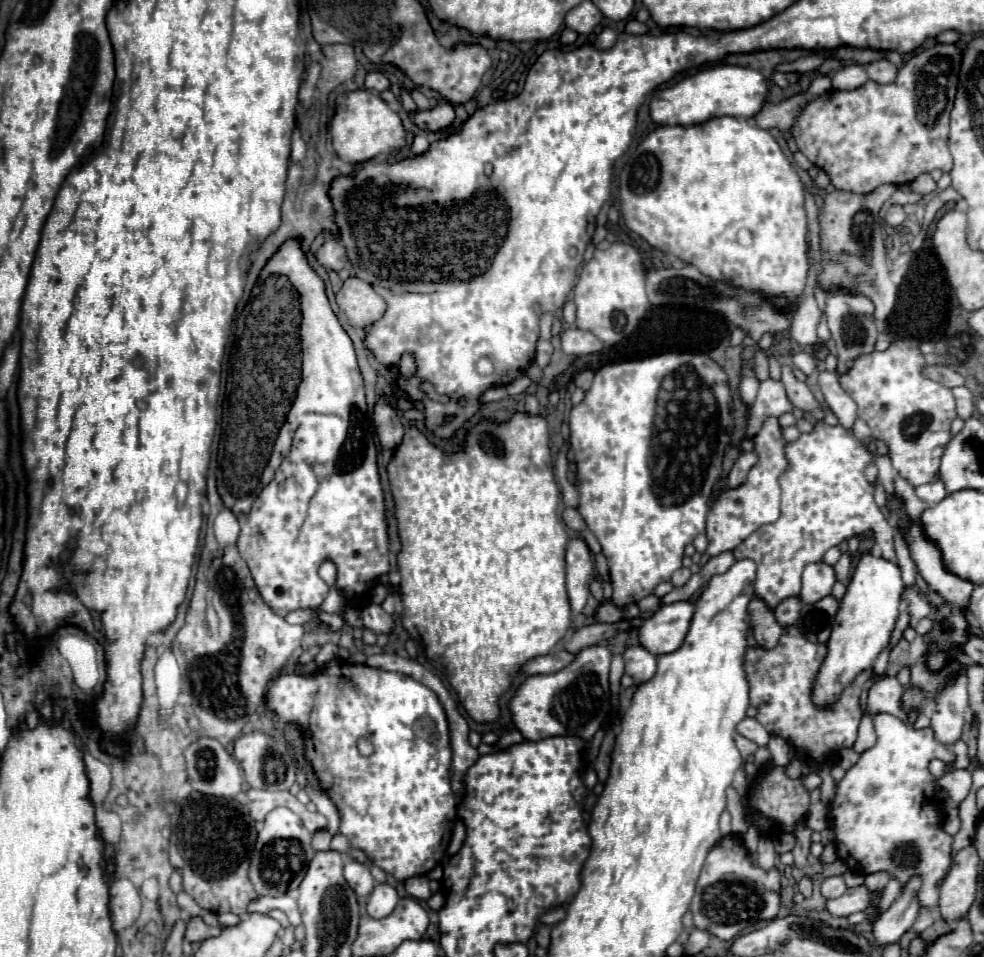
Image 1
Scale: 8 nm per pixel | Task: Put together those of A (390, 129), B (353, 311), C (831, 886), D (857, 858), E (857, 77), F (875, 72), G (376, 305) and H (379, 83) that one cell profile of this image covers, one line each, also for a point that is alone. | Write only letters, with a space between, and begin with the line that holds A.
A
B G
C
D
E
F
H

